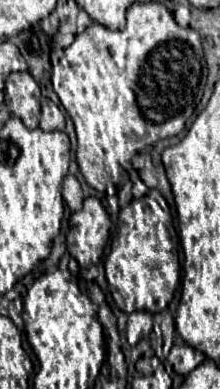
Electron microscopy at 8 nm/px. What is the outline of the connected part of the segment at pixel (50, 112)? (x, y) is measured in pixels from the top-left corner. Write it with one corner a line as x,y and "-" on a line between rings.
43,97
41,99
41,109
43,109
43,113
41,113
39,127
43,131
55,131
55,129
63,131
65,129
65,115
63,115
63,111
51,99

